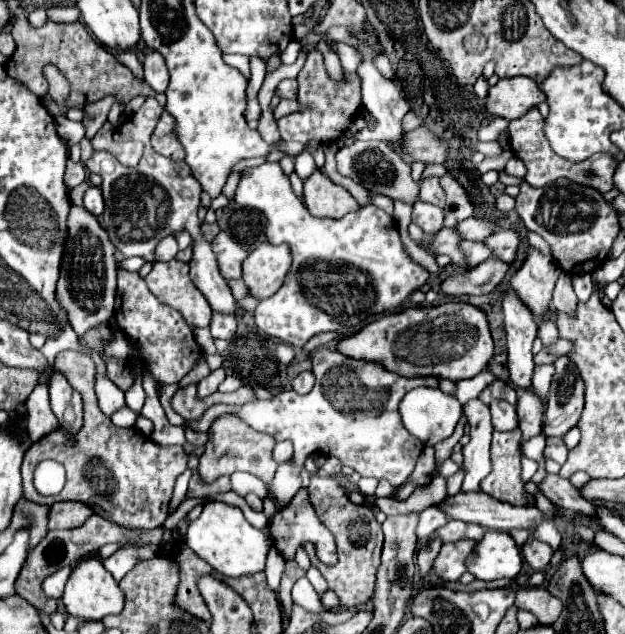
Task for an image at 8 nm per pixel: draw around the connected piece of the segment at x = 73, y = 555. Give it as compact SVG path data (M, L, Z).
M92 515L88 517L88 521L78 527L78 529L70 529L70 531L48 531L48 535L28 553L28 559L16 579L16 593L20 597L24 597L32 607L36 607L38 611L44 611L46 615L52 615L58 611L58 603L44 597L42 589L40 589L40 583L42 583L42 577L54 573L54 569L62 569L66 565L74 565L78 563L80 559L88 557L88 555L94 555L100 547L104 547L106 543L120 543L120 541L132 541L134 545L160 545L162 541L162 529L152 529L152 531L138 531L134 533L134 529L126 529L118 523L110 523L108 519L100 517L100 515Z

